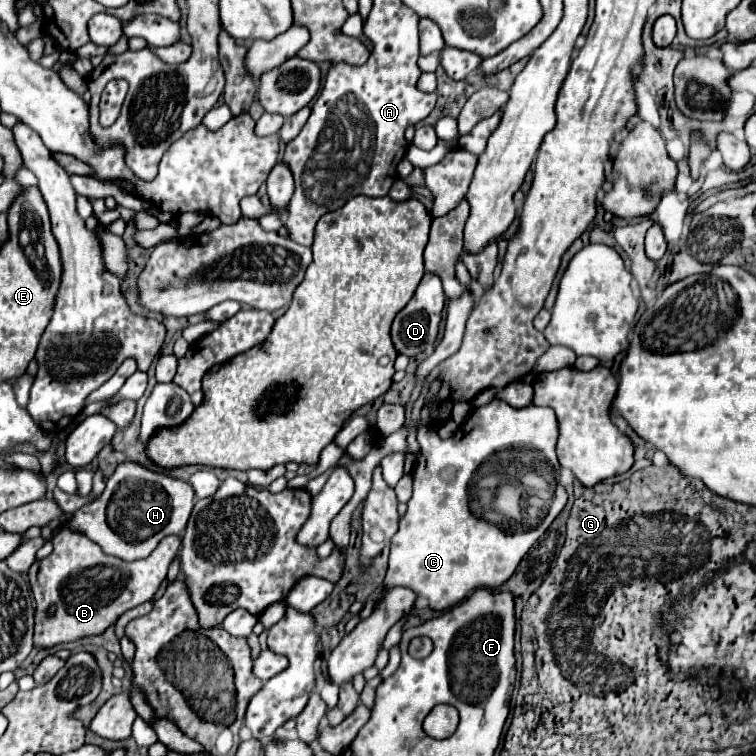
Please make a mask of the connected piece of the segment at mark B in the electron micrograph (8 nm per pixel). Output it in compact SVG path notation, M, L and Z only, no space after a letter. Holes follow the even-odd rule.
M62 530L58 538L52 538L52 544L52 554L36 564L38 572L32 572L32 568L28 572L36 600L34 646L38 648L52 648L86 636L98 636L108 626L114 626L126 610L152 600L166 578L170 562L178 554L180 536L166 536L148 558L134 562L106 556L94 542L82 538L82 534L70 534L70 530ZM50 606L56 608L54 614L48 614Z

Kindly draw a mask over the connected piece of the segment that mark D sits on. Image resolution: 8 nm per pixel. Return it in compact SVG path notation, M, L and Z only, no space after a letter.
M426 272L422 282L418 284L414 296L410 298L410 302L396 314L394 322L392 322L392 342L394 348L398 350L398 354L404 354L408 358L418 356L422 352L430 354L436 346L436 336L438 336L438 324L442 320L442 308L444 308L444 290L442 290L442 282L436 274Z

